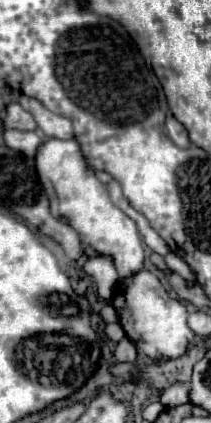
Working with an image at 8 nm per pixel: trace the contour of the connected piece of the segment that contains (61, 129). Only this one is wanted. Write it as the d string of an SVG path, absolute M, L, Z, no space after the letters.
M21 96L19 104L33 114L33 118L35 118L39 130L45 134L45 138L61 138L61 140L73 138L73 128L67 118L47 110L45 106L41 106L41 102L37 102L35 98L29 98L29 96Z

